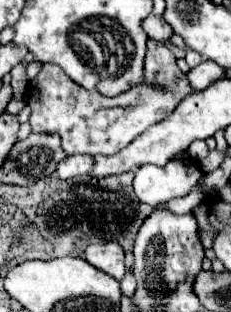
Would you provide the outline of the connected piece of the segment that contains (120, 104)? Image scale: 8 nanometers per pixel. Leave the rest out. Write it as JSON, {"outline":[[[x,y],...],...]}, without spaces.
{"outline":[[[157,43],[147,51],[145,77],[159,83],[165,89],[151,89],[139,85],[119,97],[103,97],[97,91],[85,91],[81,85],[71,81],[57,65],[43,65],[41,73],[29,83],[29,123],[35,133],[59,133],[65,153],[87,153],[87,155],[115,155],[127,147],[135,137],[147,131],[151,125],[169,117],[175,107],[193,93],[185,73],[177,67],[173,53]]]}

